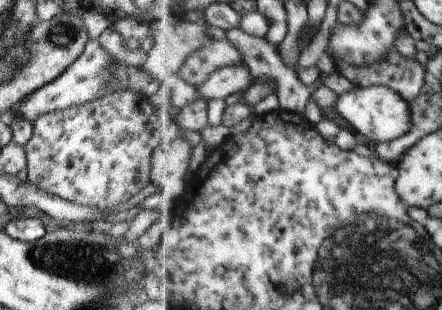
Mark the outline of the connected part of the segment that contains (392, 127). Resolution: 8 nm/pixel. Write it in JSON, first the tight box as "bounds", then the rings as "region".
{"bounds":[332,85,413,141],"region":[[[387,85],[375,87],[355,86],[338,95],[336,108],[332,109],[345,118],[356,131],[371,141],[393,141],[407,135],[413,129],[412,106],[401,93]]]}

